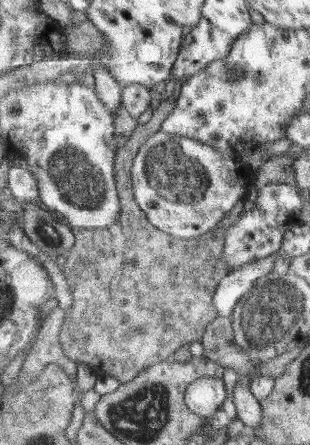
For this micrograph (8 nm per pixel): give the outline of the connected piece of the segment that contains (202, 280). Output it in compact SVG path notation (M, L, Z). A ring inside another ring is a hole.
M171 104L160 106L153 113L152 120L138 124L124 146L117 150L116 180L122 203L117 225L110 225L109 229L81 229L80 226L72 225L75 245L69 249L65 263L60 266L70 293L73 294L71 309L66 311L65 321L59 331L59 343L65 357L75 363L84 363L97 375L113 375L121 383L137 380L149 367L172 359L177 349L185 349L185 345L193 345L194 341L200 342L205 327L212 325L219 316L213 301L217 285L230 274L229 264L222 258L226 248L227 229L212 230L207 237L200 236L199 241L181 241L182 237L161 231L153 225L136 200L132 176L134 161L144 143L160 131L158 122L163 123L171 111Z

